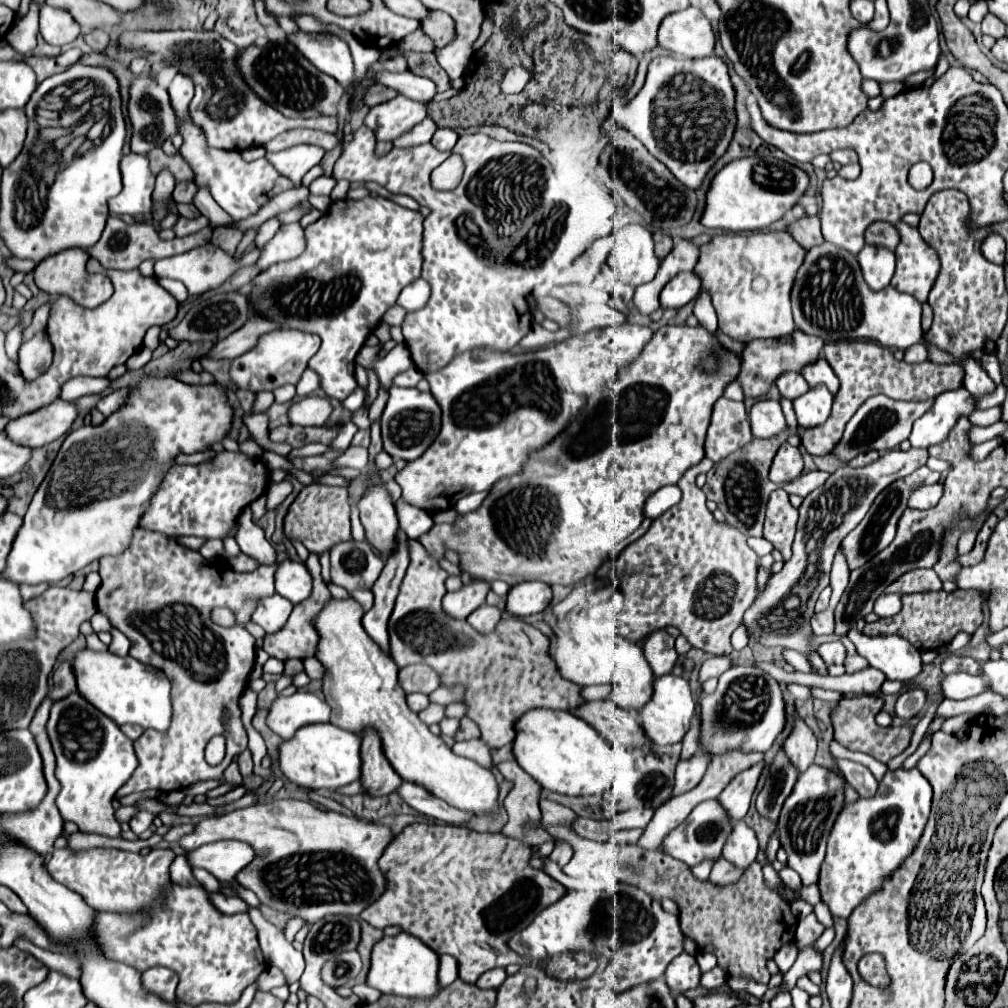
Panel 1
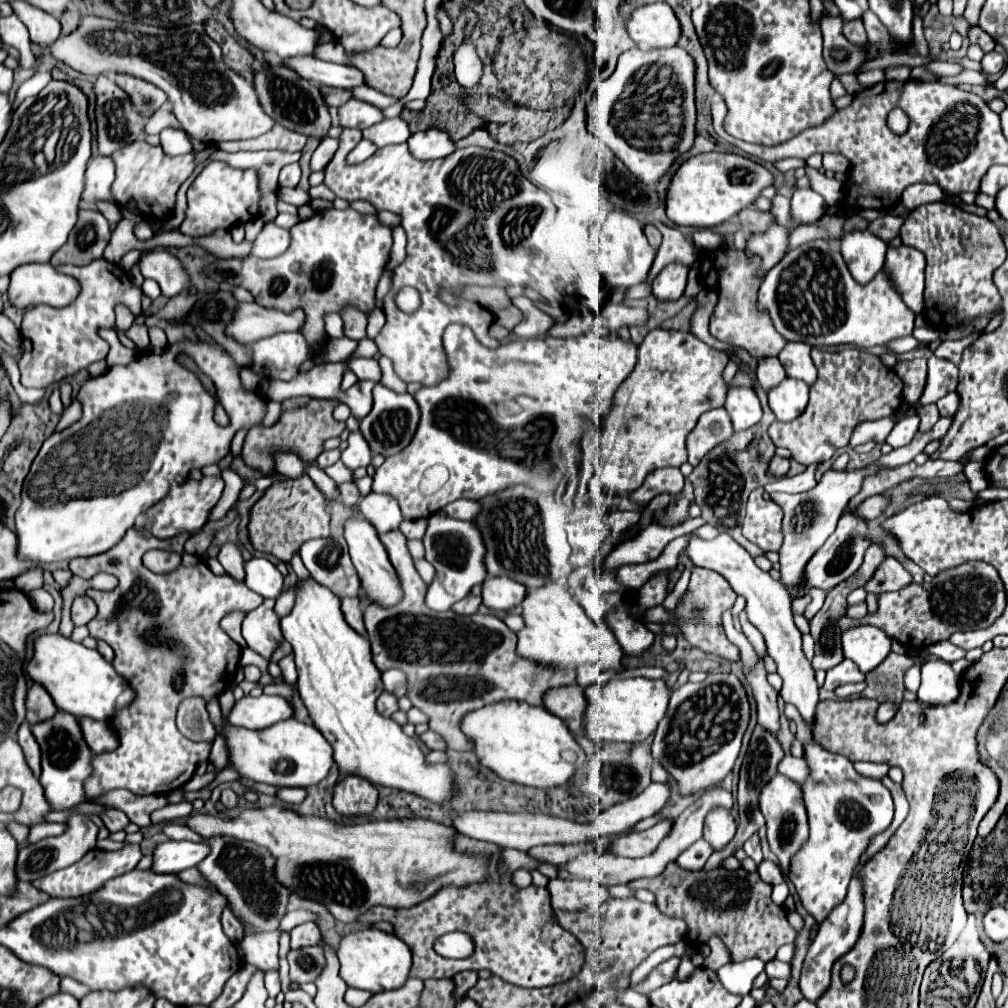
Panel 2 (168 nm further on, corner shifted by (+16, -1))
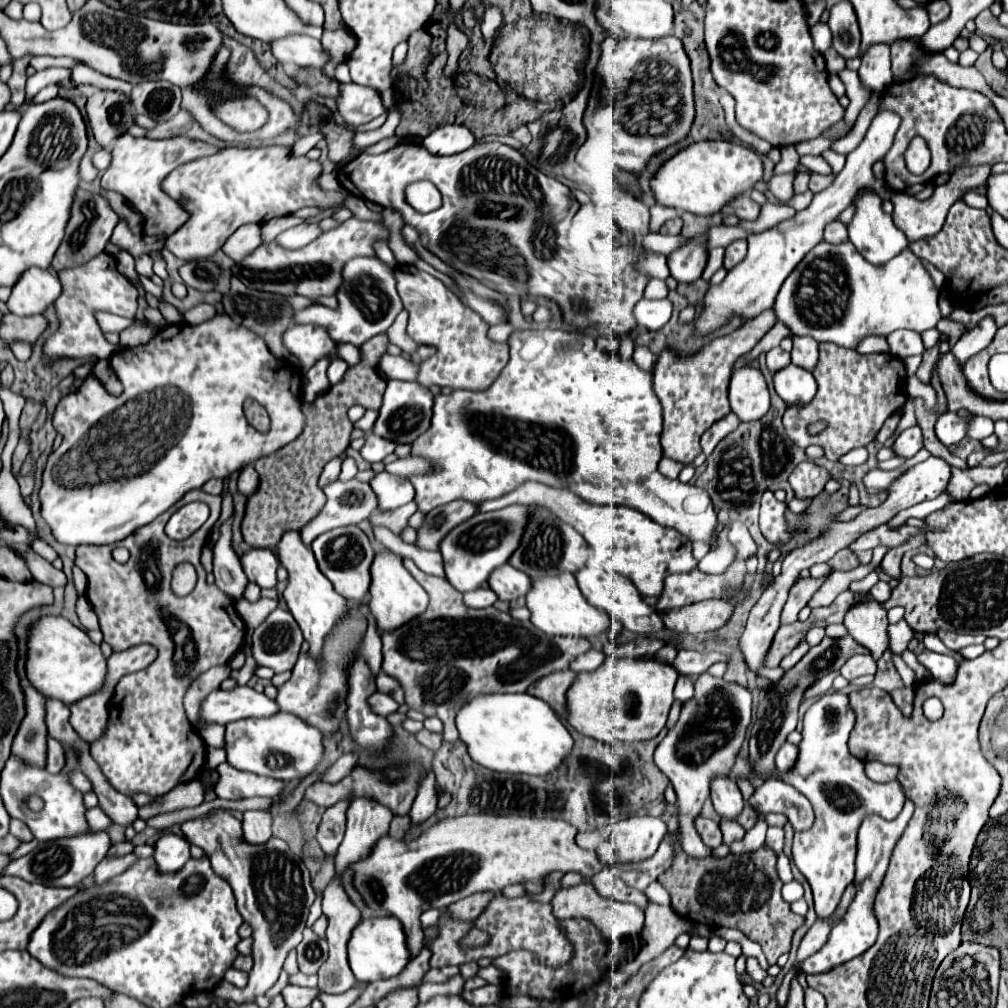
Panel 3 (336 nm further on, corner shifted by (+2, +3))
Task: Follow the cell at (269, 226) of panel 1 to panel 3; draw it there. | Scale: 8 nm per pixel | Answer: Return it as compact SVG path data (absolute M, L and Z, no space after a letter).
M244 225L224 243L222 249L228 257L232 257L238 263L246 255L250 255L260 243L262 243L260 241L260 225Z

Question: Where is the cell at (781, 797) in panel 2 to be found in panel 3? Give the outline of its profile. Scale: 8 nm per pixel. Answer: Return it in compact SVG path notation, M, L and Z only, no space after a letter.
M770 777L764 781L748 803L760 813L784 813L796 833L814 825L814 811L810 801L798 789L786 785L782 777Z

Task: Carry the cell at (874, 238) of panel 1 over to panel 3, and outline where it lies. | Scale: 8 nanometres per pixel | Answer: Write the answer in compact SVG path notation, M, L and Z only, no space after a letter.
M962 167L962 169L956 169L952 173L952 177L946 185L936 187L934 195L926 201L920 201L910 193L892 193L894 225L908 237L908 241L918 241L922 237L932 237L932 233L938 233L938 229L942 229L942 223L946 219L946 213L948 213L950 205L962 195L962 191L970 189L970 187L984 185L988 177L990 177L990 167Z

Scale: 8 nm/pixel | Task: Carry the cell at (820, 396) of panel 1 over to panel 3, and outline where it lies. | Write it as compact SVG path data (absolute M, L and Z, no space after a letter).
M788 365L774 375L774 389L786 405L806 405L816 397L818 383L814 375L802 367Z

